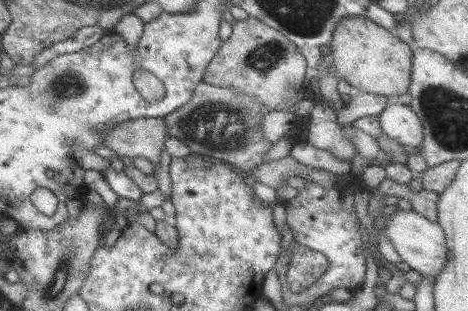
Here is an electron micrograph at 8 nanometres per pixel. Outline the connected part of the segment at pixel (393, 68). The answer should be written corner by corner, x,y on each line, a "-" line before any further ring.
347,17
342,19
342,21
338,22
338,25
336,26
336,29
334,30
334,35
331,40
331,59
333,62
333,66
335,67
335,72
340,76
339,78
342,78
348,84
352,86
354,91
359,92
366,92
371,94
376,94
379,96
388,97
391,99
396,100
397,97
404,95
406,93
409,93
409,87
411,84
411,72
412,72
412,66
413,66
413,51
411,50
411,44
406,44
402,42
394,33
388,31
386,28
378,26
376,22
366,19
364,17

